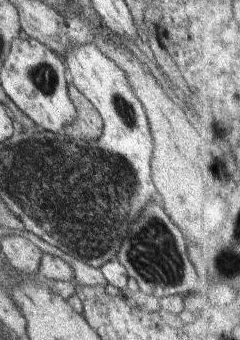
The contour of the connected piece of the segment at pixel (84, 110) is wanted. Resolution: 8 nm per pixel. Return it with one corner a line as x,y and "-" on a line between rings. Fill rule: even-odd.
68,78
68,93
69,97
76,107
76,123
70,123
66,125
63,136
70,141
78,139
86,140
87,142
96,141
102,136
103,120
100,113
96,111
96,107
82,95
82,93
76,89
76,87

